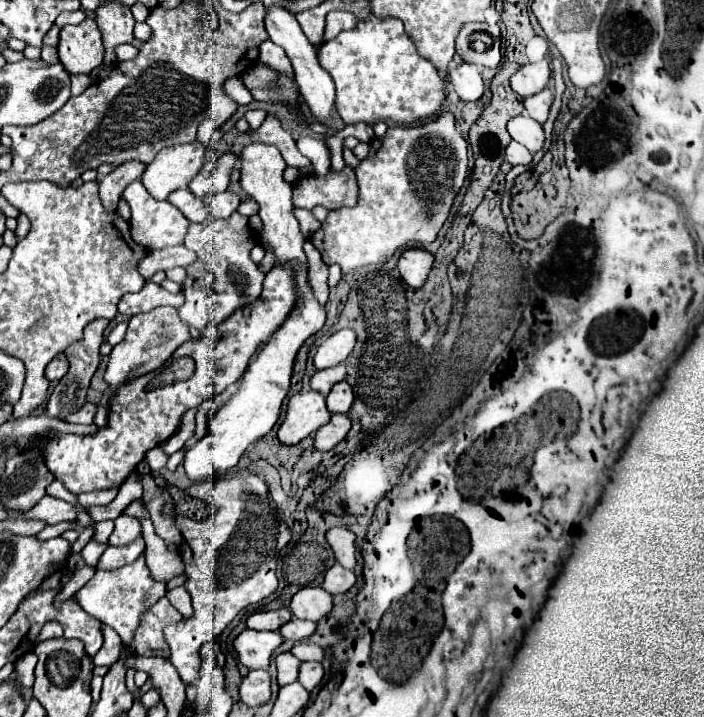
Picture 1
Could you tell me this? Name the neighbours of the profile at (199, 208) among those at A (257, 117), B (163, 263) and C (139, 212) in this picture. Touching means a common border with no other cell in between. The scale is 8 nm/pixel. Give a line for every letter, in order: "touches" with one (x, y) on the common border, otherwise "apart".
A: apart
B: apart
C: touches (178, 209)

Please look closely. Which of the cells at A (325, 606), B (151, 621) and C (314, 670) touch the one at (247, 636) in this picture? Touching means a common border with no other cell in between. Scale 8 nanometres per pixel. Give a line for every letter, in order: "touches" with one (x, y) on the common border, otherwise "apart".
A: apart
B: apart
C: apart

